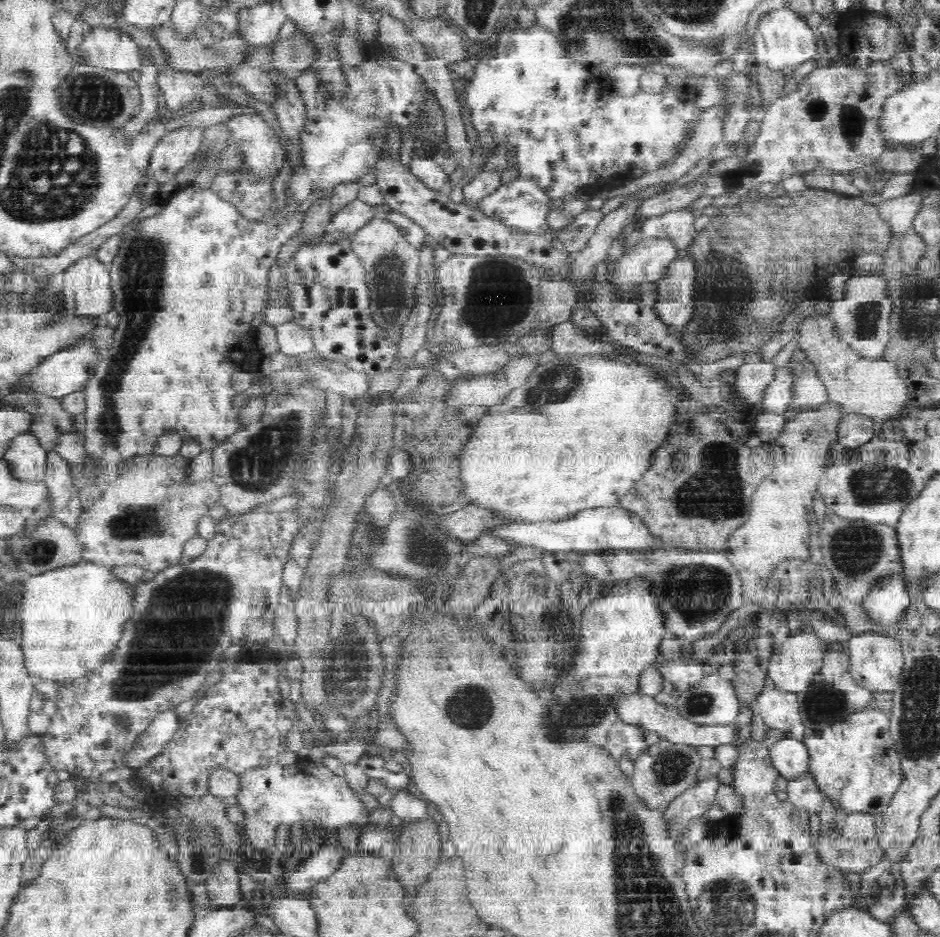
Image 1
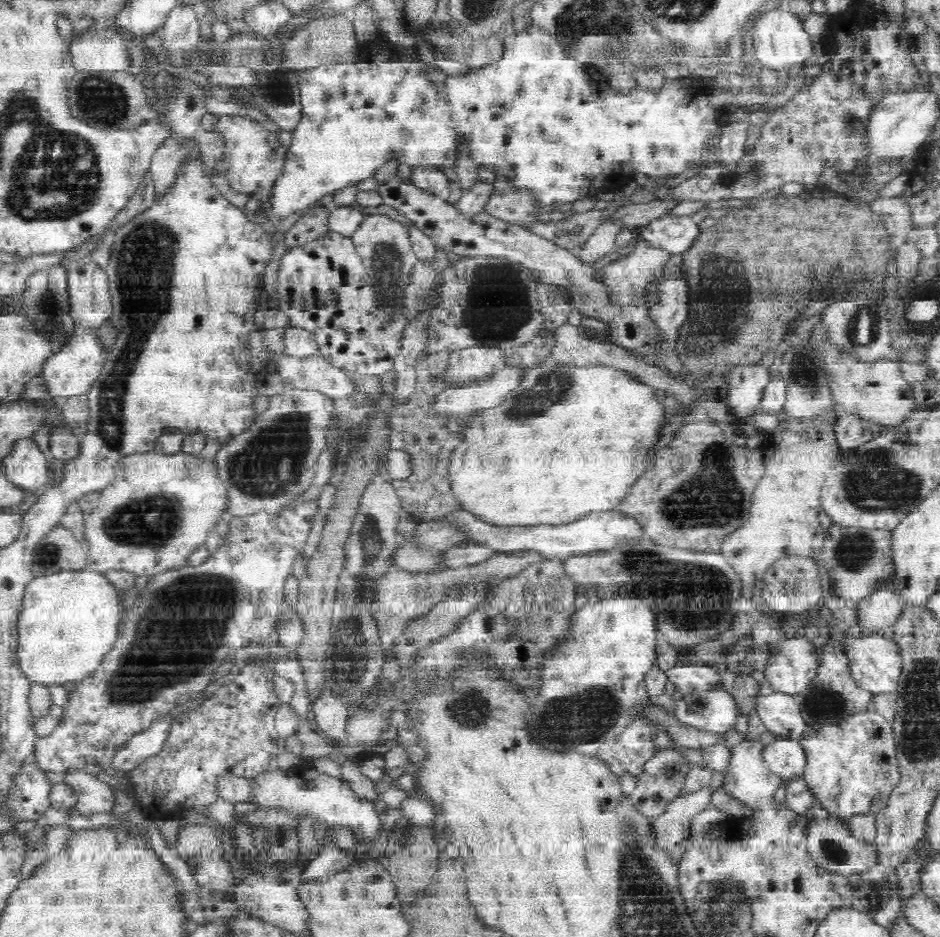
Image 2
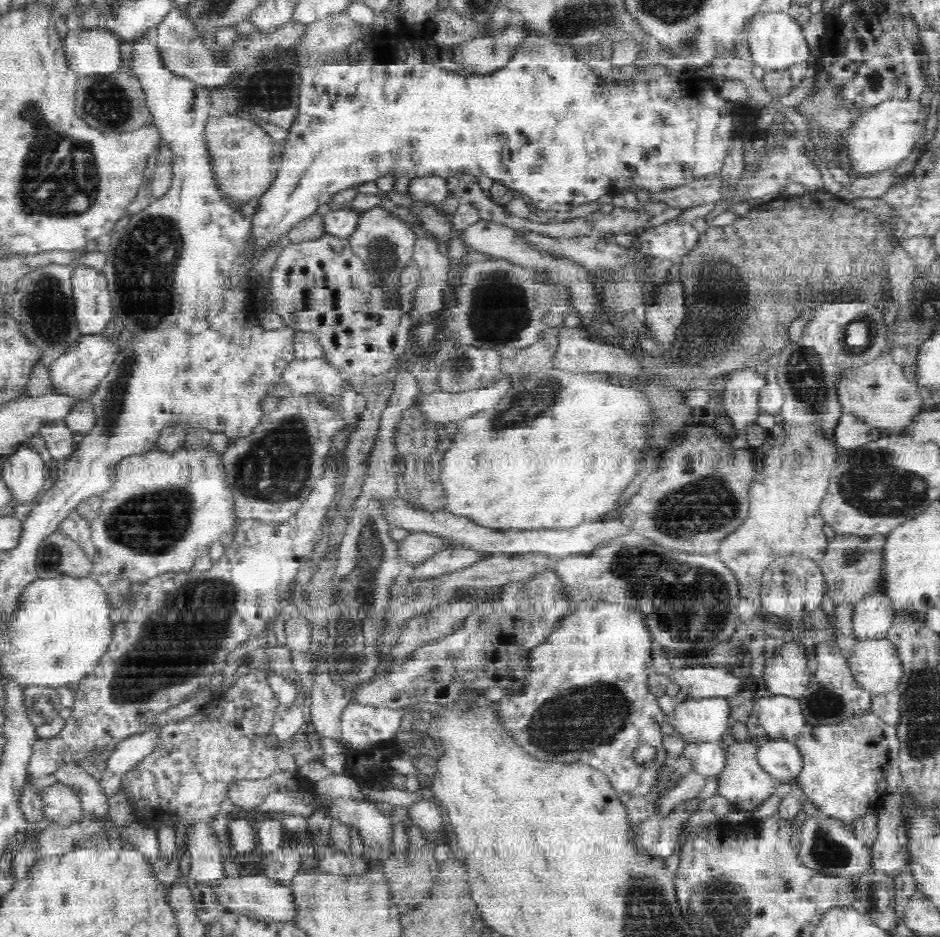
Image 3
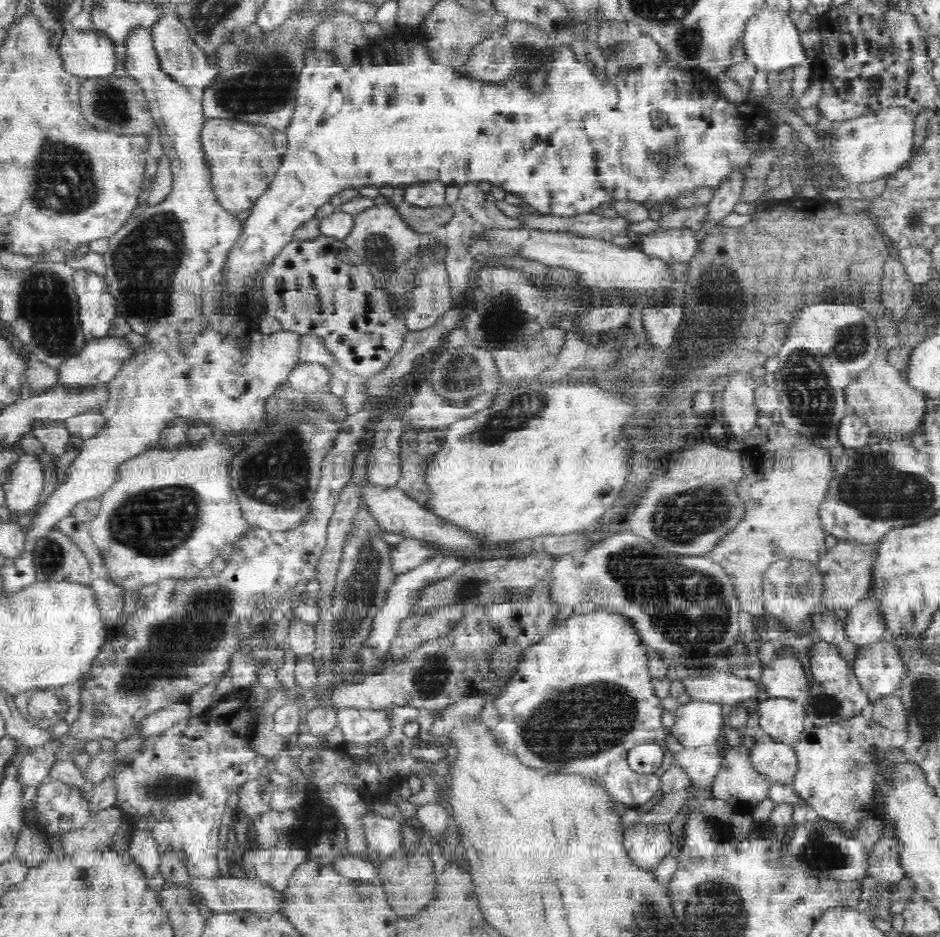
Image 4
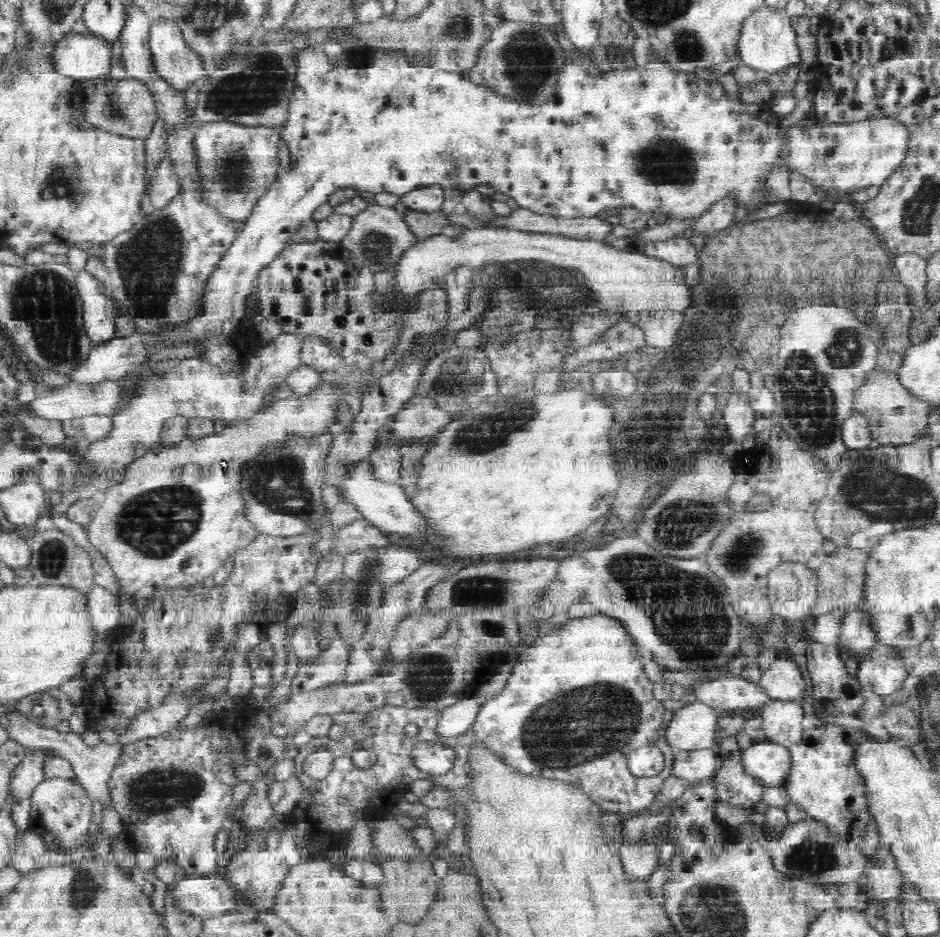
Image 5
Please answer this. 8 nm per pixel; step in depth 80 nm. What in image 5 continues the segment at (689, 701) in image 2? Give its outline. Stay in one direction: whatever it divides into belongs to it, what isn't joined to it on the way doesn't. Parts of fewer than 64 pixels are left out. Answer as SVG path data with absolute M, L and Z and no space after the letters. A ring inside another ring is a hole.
M697 700L674 712L664 737L673 751L716 747L718 718L716 707Z

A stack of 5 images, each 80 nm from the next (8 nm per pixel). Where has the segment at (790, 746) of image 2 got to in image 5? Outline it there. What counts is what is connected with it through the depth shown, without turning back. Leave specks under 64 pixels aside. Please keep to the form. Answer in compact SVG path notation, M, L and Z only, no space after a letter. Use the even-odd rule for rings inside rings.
M770 740L753 743L743 750L745 769L767 786L784 785L791 775L794 760L790 747Z

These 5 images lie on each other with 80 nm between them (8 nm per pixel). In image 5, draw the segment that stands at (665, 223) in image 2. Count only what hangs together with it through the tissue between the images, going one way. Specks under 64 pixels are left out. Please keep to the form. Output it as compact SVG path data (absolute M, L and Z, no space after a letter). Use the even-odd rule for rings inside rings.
M683 233L674 234L666 240L650 240L645 242L644 254L651 257L661 258L671 265L679 268L690 267L698 259L696 251L688 238Z

